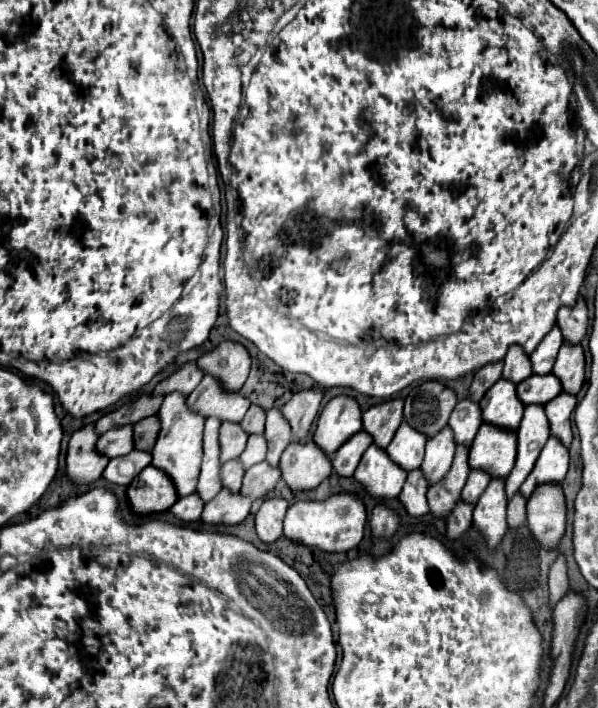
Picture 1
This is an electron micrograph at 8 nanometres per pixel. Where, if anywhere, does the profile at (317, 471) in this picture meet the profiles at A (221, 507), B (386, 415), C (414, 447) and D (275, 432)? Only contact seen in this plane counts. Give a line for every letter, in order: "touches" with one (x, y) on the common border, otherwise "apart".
A: apart
B: apart
C: apart
D: touches (283, 451)

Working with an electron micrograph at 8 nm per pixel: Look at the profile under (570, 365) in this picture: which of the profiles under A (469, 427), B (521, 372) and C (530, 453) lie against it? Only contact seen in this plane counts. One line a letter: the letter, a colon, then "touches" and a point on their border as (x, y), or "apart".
A: apart
B: apart
C: apart

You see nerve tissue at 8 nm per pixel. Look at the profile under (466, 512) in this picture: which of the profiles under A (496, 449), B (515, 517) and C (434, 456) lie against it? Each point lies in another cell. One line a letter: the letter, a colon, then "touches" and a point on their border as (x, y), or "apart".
A: apart
B: apart
C: apart

